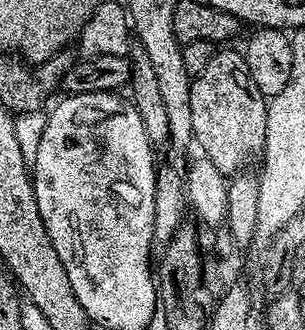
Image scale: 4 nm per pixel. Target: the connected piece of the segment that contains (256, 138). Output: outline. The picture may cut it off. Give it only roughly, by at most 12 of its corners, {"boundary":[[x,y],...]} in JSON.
{"boundary":[[235,47],[193,78],[193,141],[224,175],[262,158],[268,98]]}

